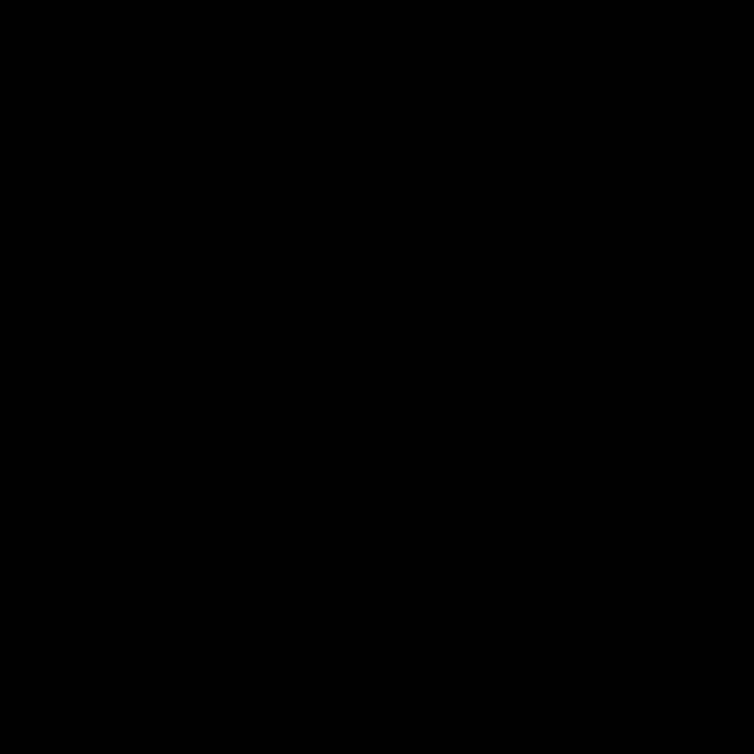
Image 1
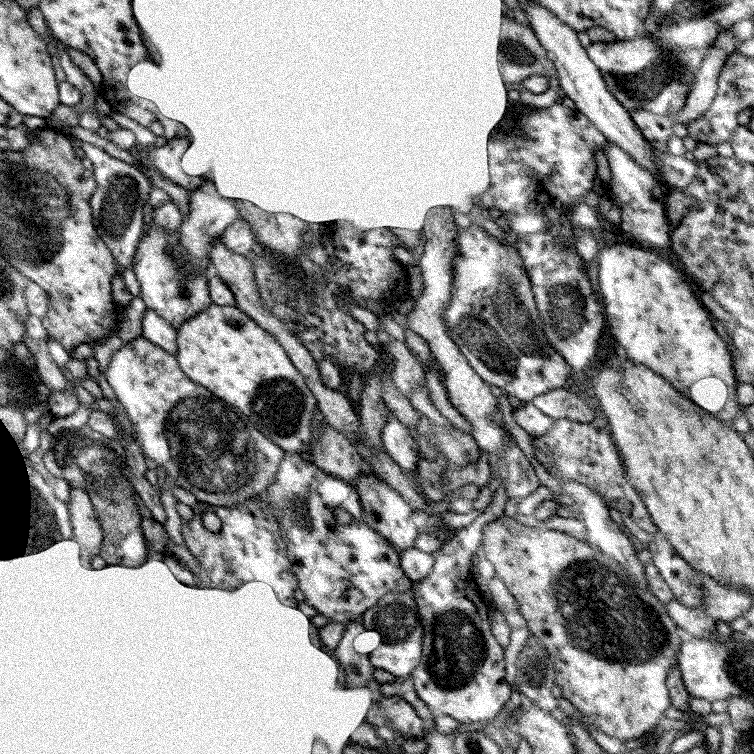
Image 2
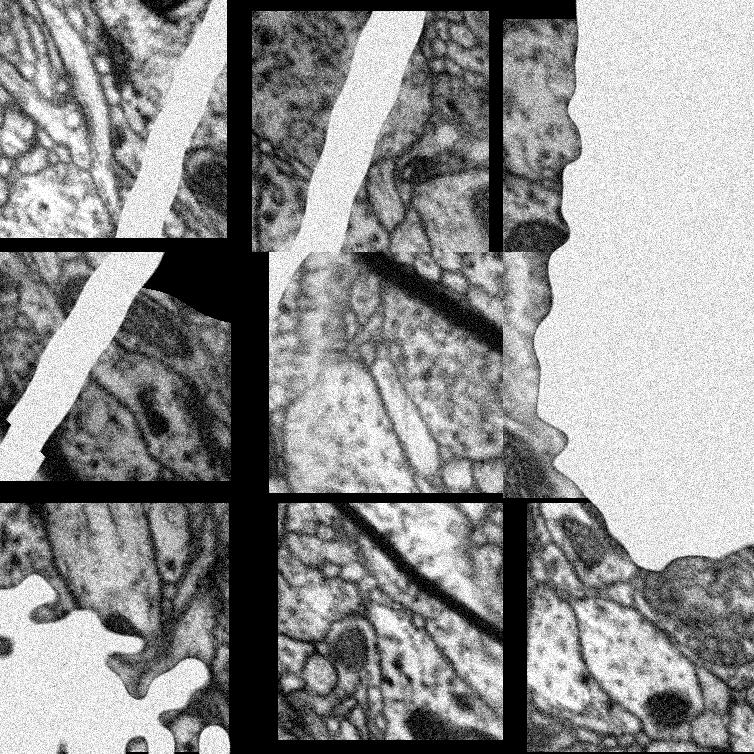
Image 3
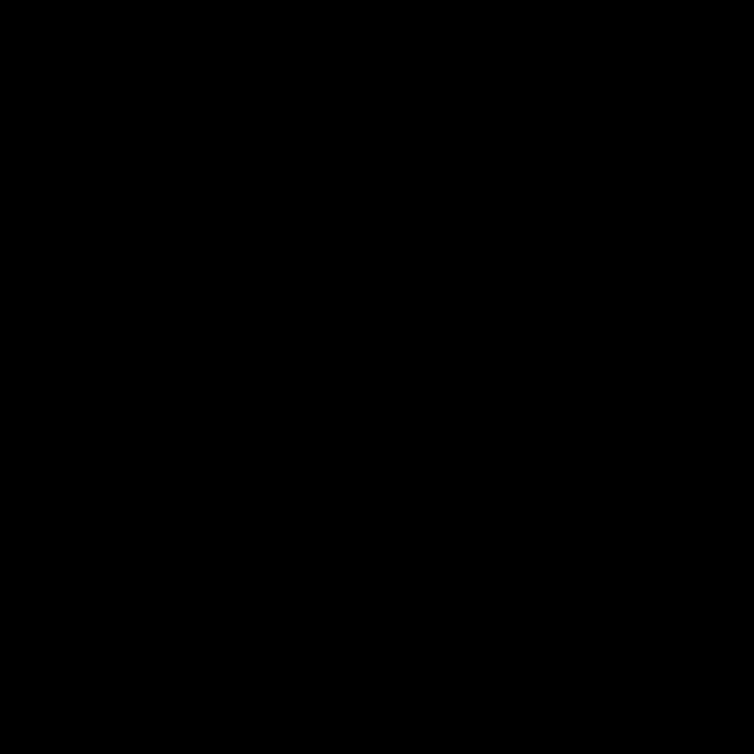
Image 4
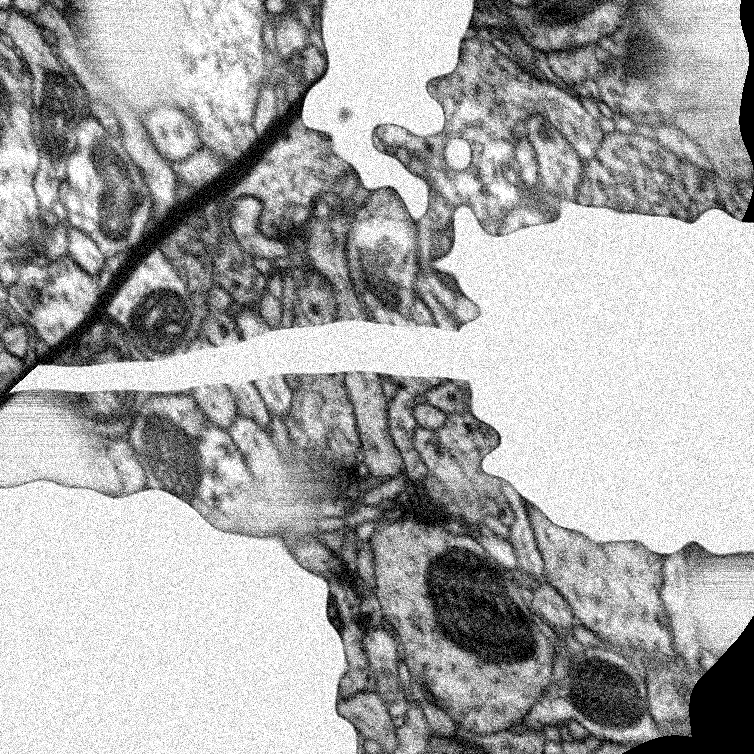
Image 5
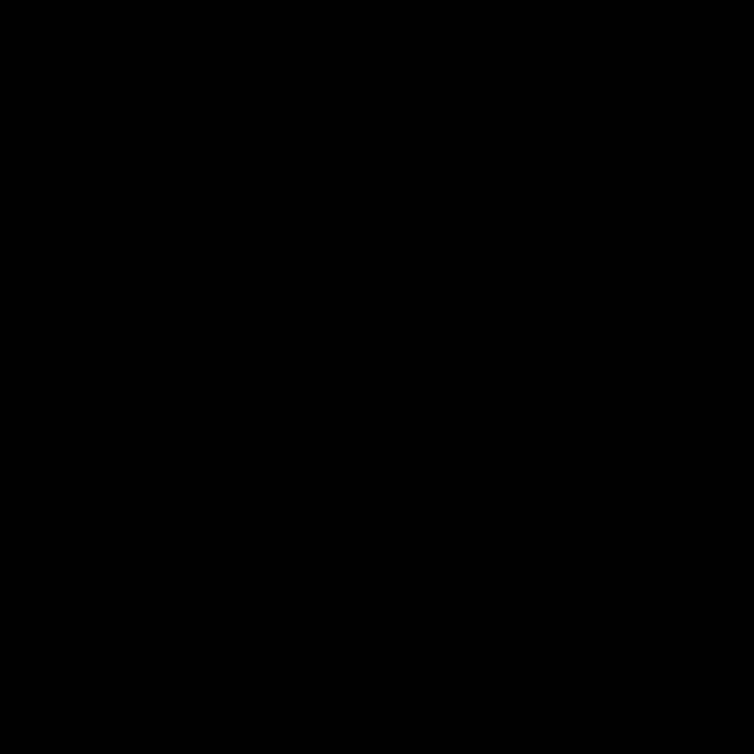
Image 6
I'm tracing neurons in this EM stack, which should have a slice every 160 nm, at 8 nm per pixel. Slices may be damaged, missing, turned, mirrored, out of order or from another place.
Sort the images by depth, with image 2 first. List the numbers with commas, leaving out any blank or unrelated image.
2, 5, 3

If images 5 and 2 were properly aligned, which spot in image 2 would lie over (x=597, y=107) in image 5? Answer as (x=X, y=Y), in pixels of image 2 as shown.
(x=673, y=133)

